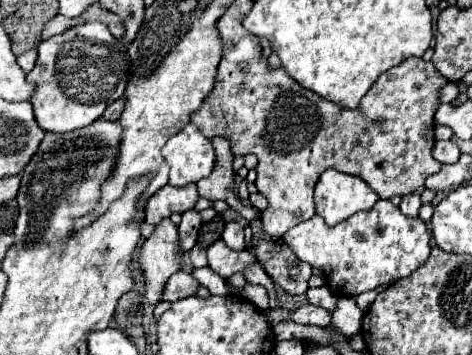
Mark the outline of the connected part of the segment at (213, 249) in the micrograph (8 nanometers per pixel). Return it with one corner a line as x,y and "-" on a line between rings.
217,240
215,244
211,244
207,248
207,256
209,256
209,268
213,268
223,278
229,278
233,274
243,274
247,266
257,262
257,258
249,250
235,252
227,248
223,240

